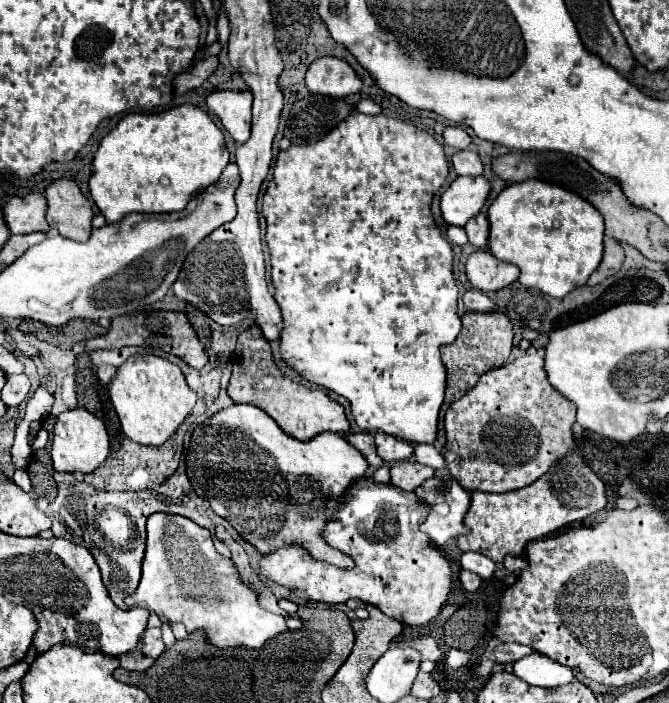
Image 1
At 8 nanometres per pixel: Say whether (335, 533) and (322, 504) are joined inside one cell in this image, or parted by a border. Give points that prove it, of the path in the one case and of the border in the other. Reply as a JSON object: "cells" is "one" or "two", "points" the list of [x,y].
{"cells":"two","points":[[350,557],[332,547],[328,542],[325,542],[323,536],[327,524],[336,514],[339,504],[341,504],[341,498],[347,491]]}

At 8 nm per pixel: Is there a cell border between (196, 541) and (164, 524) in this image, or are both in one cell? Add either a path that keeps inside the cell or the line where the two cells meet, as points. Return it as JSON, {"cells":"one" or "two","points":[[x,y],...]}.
{"cells":"one","points":[[181,534]]}

